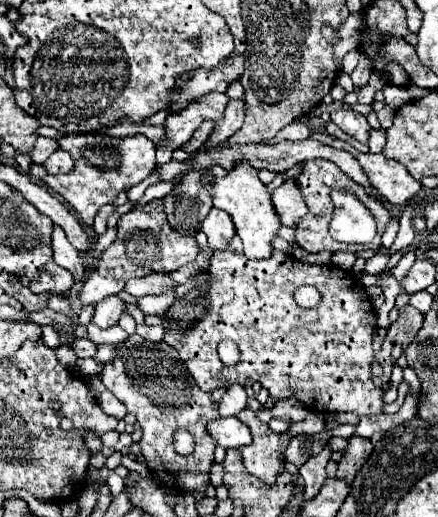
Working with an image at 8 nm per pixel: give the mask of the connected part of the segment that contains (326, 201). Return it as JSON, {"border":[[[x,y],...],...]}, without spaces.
{"border":[[[315,158],[315,160],[309,160],[303,164],[303,170],[295,176],[297,180],[297,186],[303,194],[303,200],[309,208],[309,212],[305,214],[305,218],[301,218],[301,222],[297,224],[295,228],[295,242],[307,250],[307,252],[323,252],[323,250],[329,250],[333,252],[333,238],[329,238],[329,222],[331,222],[331,216],[333,216],[333,202],[331,202],[331,192],[333,190],[349,190],[353,194],[357,194],[357,198],[369,206],[369,212],[373,214],[375,222],[377,222],[377,238],[381,238],[387,222],[391,220],[391,212],[387,210],[385,202],[369,196],[359,184],[355,184],[349,176],[345,176],[333,162],[329,160],[323,160],[323,158]]]}

